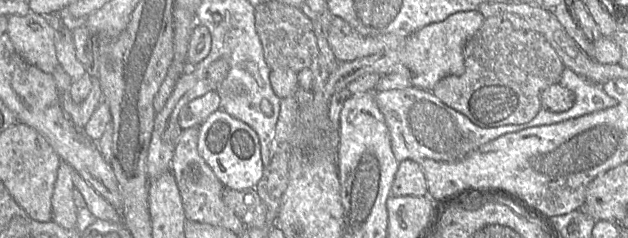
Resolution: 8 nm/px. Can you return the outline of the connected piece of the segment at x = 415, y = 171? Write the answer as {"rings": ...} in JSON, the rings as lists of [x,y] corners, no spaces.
{"rings":[[[411,159],[399,162],[391,194],[394,196],[425,196],[427,192],[426,178],[419,163]]]}

